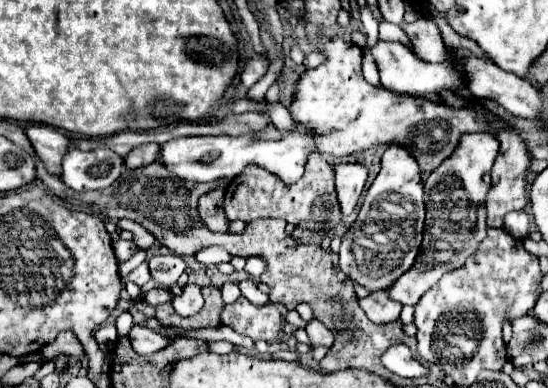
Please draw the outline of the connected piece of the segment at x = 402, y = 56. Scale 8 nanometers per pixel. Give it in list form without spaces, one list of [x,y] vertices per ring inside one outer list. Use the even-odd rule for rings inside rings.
[[[378,41],[372,49],[374,61],[378,65],[380,73],[380,85],[388,91],[396,93],[408,93],[408,95],[426,95],[436,93],[438,89],[452,89],[452,87],[464,87],[464,77],[460,71],[456,71],[450,63],[428,63],[418,59],[408,47],[402,43],[392,41]]]

